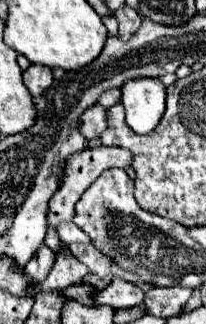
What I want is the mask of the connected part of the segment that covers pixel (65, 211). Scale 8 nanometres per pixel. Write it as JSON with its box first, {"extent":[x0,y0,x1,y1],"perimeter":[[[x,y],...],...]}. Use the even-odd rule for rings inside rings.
{"extent":[47,146,131,228],"perimeter":[[[101,146],[101,148],[85,148],[77,154],[73,154],[67,164],[65,164],[65,170],[63,170],[63,180],[59,184],[59,190],[51,196],[51,202],[49,202],[49,210],[47,210],[47,226],[51,228],[57,228],[61,222],[67,222],[73,218],[73,206],[75,202],[81,198],[81,194],[95,182],[95,178],[107,170],[107,168],[131,168],[131,152],[129,150],[123,150],[123,148],[107,148],[107,146]]]}

